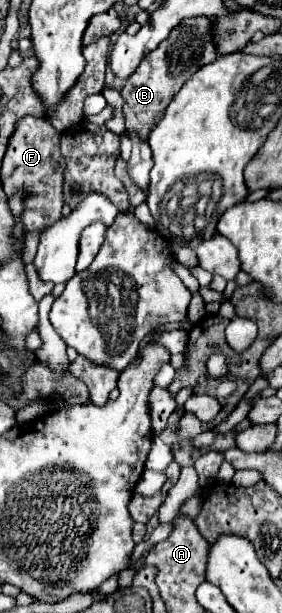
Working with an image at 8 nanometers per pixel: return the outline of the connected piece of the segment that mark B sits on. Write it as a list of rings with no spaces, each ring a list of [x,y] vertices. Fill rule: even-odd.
[[[188,18],[180,26],[176,26],[170,36],[160,42],[156,50],[144,56],[138,70],[126,80],[122,88],[124,98],[124,118],[126,118],[126,132],[136,132],[140,140],[148,140],[150,130],[158,122],[164,108],[170,104],[174,94],[182,88],[182,84],[202,66],[216,60],[216,48],[210,40],[212,18]]]

